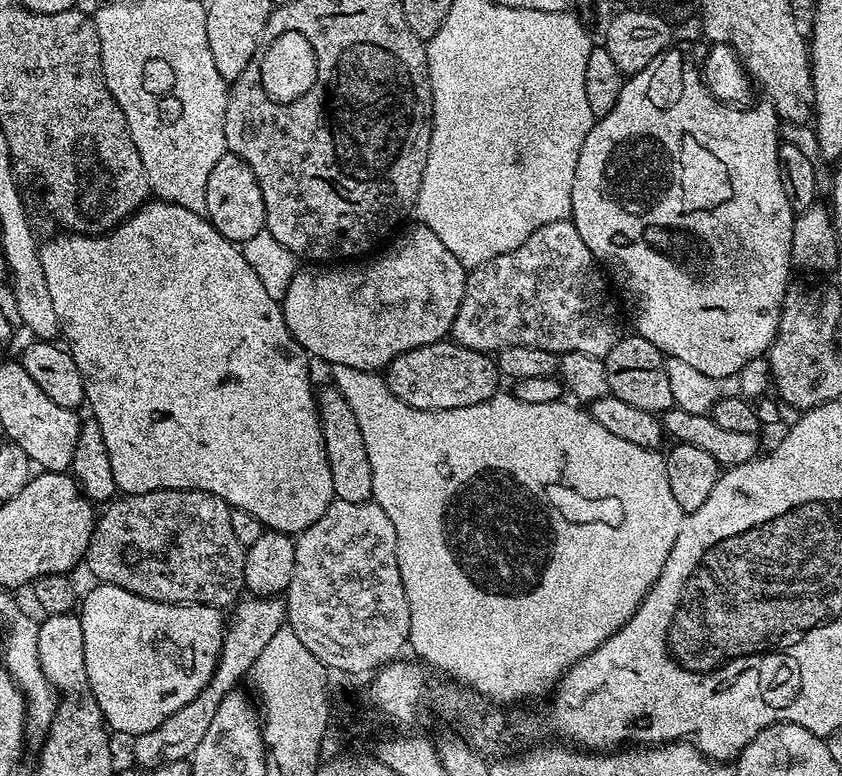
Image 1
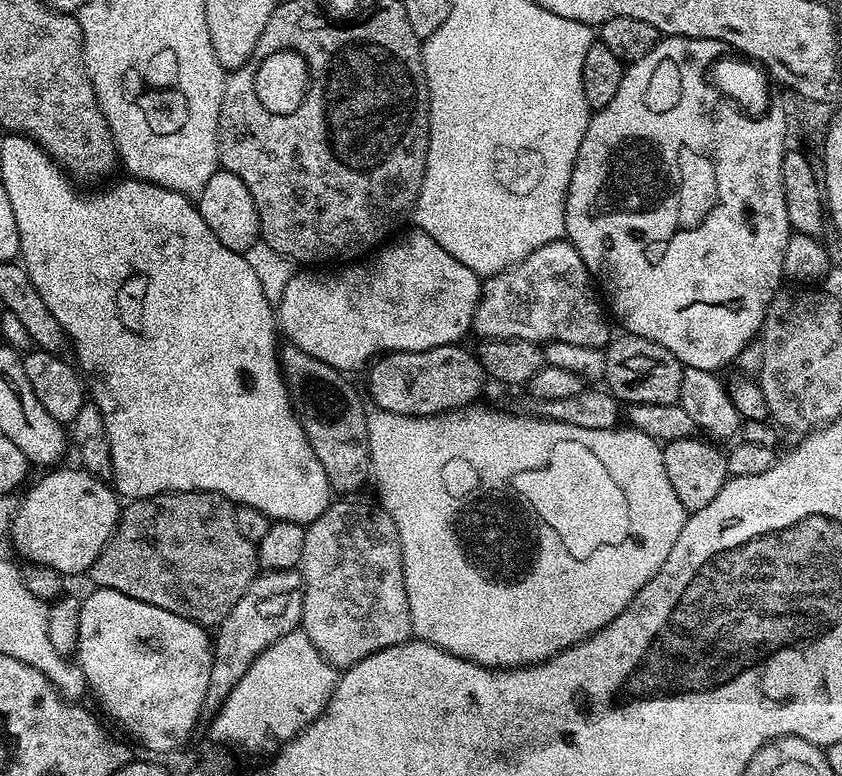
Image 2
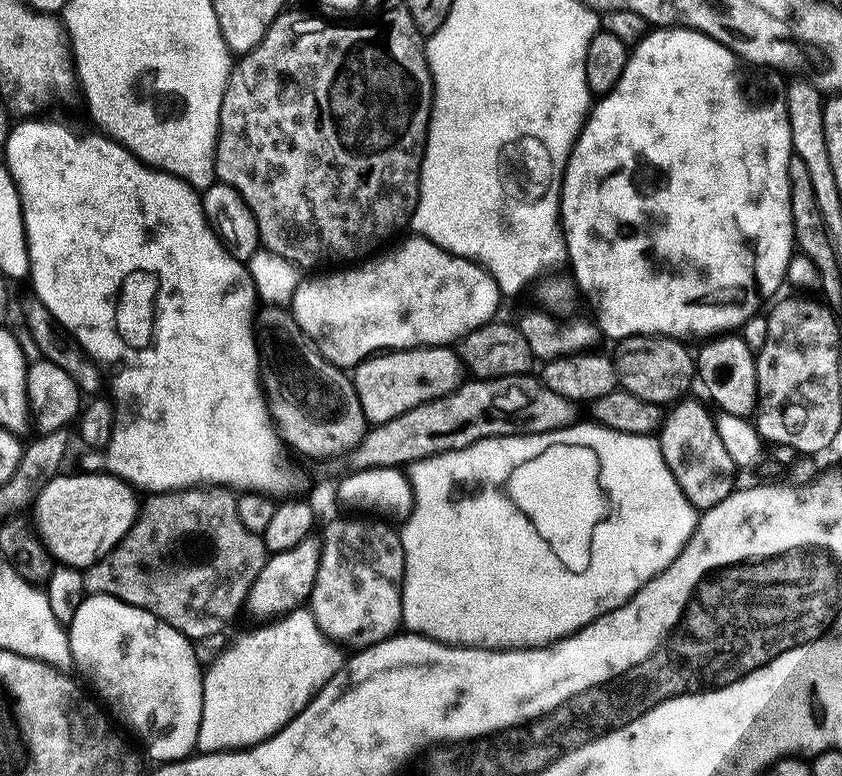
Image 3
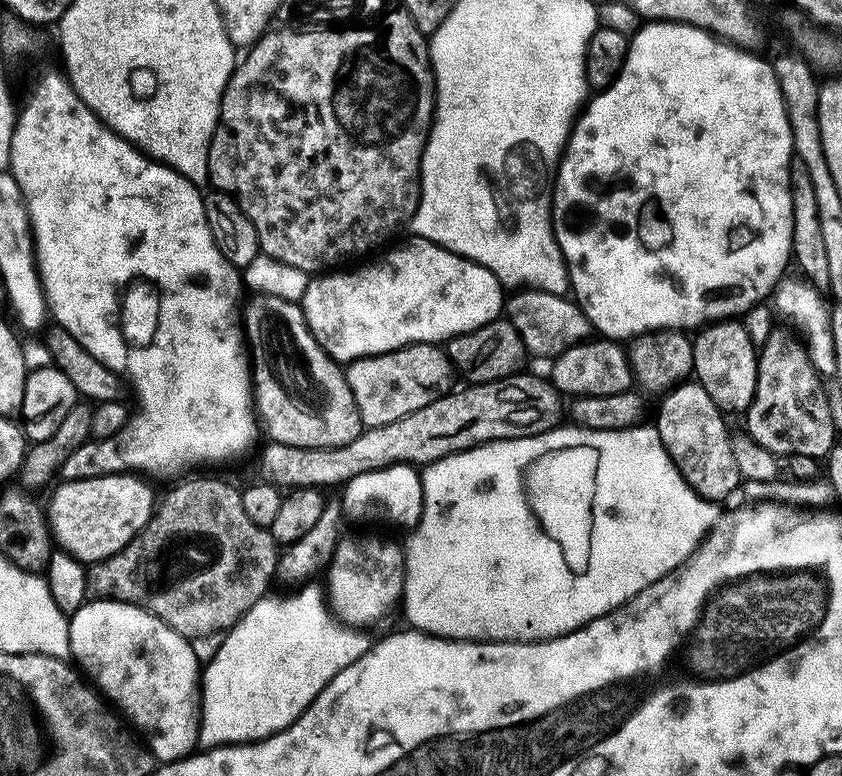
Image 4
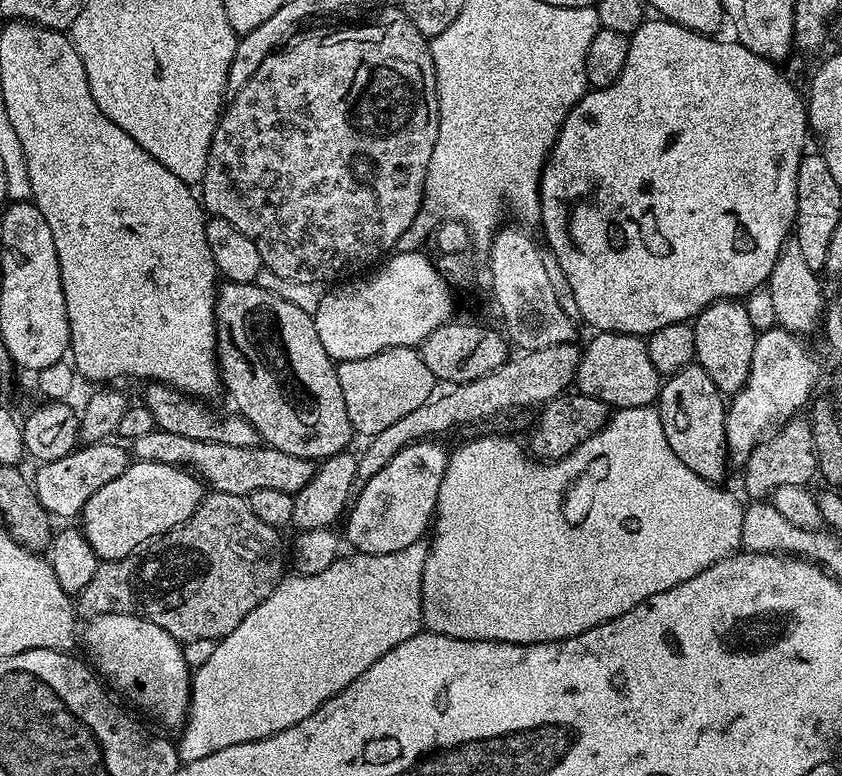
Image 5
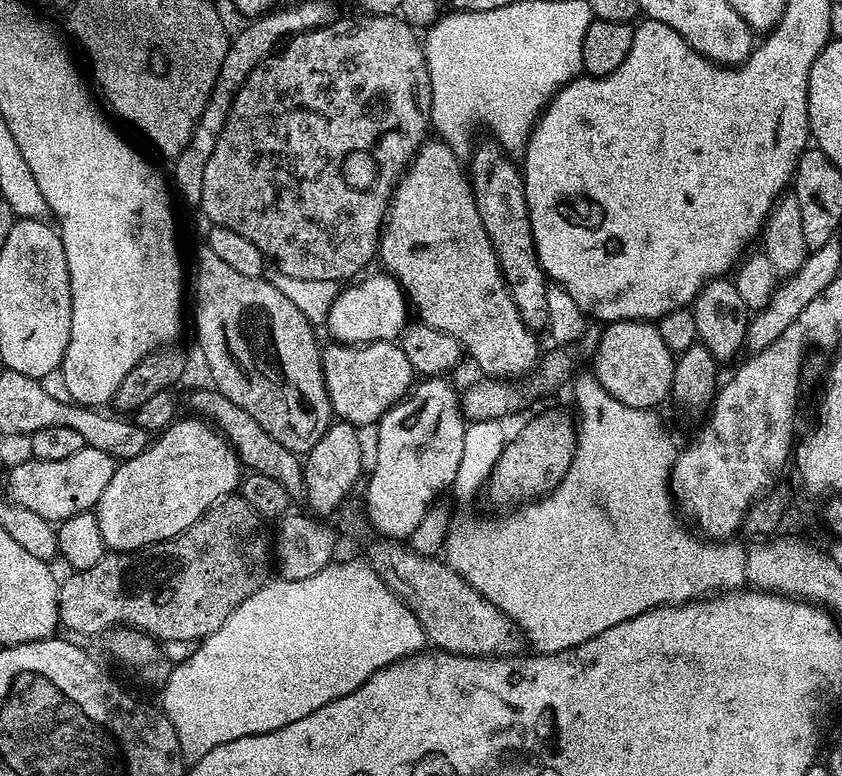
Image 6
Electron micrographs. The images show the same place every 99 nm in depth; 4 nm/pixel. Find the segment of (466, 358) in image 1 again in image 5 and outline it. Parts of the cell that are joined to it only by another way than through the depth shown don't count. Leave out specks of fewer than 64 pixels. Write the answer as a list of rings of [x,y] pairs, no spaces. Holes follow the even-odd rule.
[[[415,347],[388,348],[366,358],[341,360],[336,364],[336,373],[342,398],[346,398],[346,414],[350,414],[353,429],[365,438],[377,436],[386,426],[394,426],[398,418],[411,417],[414,410],[425,407],[433,399],[438,387],[436,375]]]

